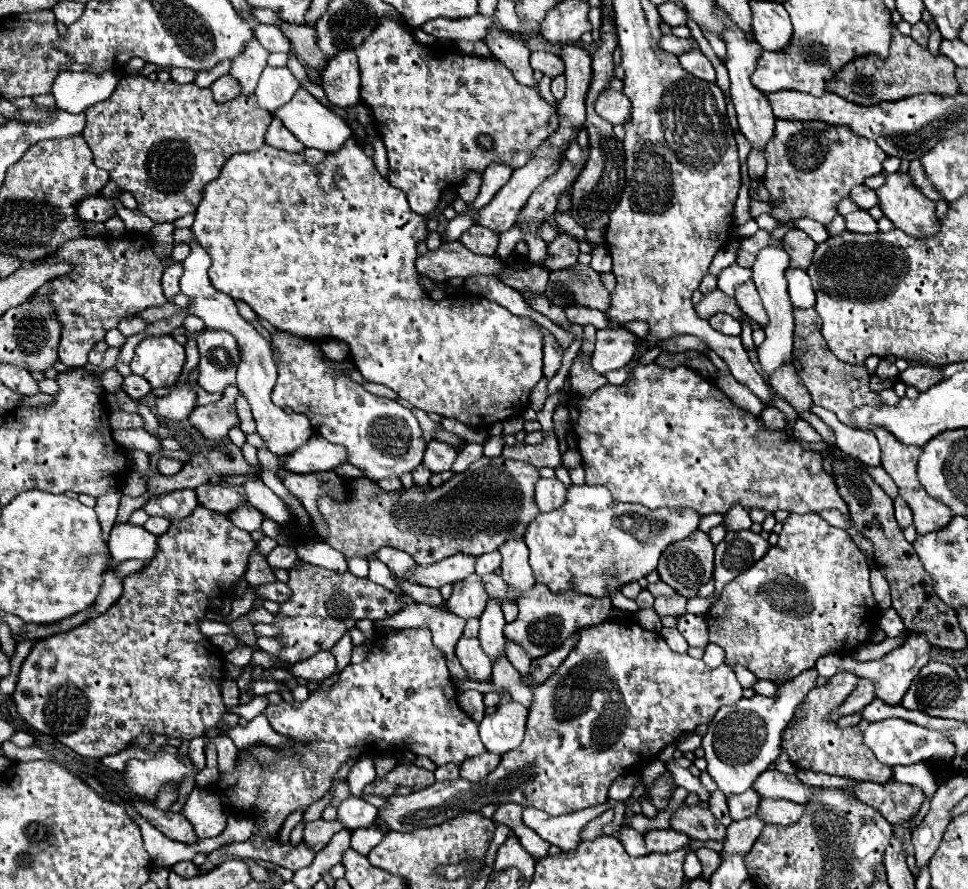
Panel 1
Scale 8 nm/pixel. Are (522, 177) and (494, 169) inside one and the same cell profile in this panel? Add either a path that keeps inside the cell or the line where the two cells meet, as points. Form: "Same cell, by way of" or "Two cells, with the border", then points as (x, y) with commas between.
Two cells, with the border (479, 211), (511, 179), (513, 170)

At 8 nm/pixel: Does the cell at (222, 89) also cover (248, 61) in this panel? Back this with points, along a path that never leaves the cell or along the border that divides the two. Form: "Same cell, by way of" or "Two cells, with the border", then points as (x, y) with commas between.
Two cells, with the border (230, 73), (232, 77), (235, 77), (239, 81), (241, 87), (240, 91), (242, 93)

